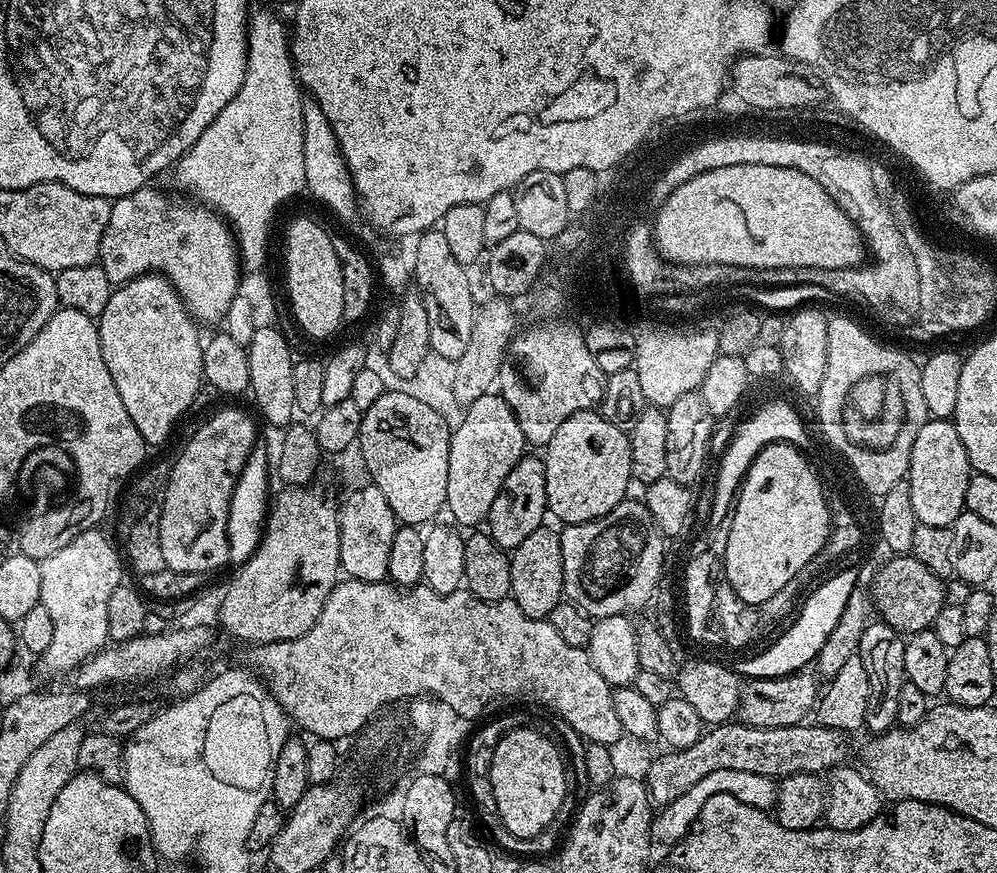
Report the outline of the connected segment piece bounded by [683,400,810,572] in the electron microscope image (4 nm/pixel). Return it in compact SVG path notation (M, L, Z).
M774 400L762 405L750 418L737 423L731 440L728 441L727 449L719 457L720 464L716 472L714 482L714 504L710 514L710 522L705 525L704 532L710 535L710 544L704 554L693 553L683 568L692 572L691 564L696 564L700 556L712 556L716 564L724 564L726 544L729 541L729 526L731 524L731 509L739 493L740 485L748 475L748 470L756 460L758 453L768 444L784 443L791 444L793 448L807 449L810 436L795 408L782 400Z

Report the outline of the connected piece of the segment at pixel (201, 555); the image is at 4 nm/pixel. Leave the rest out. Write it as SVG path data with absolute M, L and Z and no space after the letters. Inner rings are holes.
M236 408L216 412L192 437L180 452L176 465L171 465L168 474L168 489L164 495L164 509L160 519L160 545L162 558L166 558L166 569L176 572L215 573L215 568L229 563L227 548L227 511L230 510L231 492L235 488L242 470L258 435L252 420Z

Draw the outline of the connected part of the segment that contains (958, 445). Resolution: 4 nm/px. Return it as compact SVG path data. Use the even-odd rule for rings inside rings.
M928 419L922 430L918 430L918 438L914 438L906 477L917 521L926 526L943 528L952 525L965 511L966 486L972 474L972 464L968 461L966 446L962 446L962 438L958 438L955 423L952 420Z

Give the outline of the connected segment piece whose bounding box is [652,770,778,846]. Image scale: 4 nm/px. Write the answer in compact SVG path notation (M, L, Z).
M714 770L714 774L706 774L702 782L694 782L682 798L665 804L652 817L652 838L657 845L671 846L684 839L685 834L692 830L693 824L704 809L704 803L716 794L730 794L738 798L738 802L749 804L755 808L771 809L776 802L777 781L770 776L762 774L746 774L746 770Z

